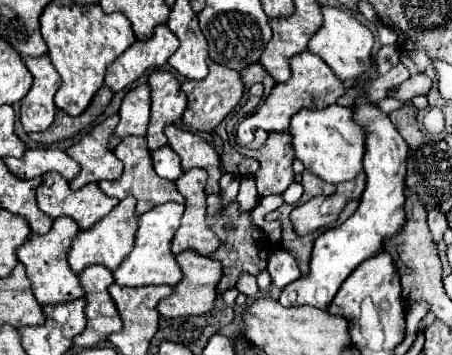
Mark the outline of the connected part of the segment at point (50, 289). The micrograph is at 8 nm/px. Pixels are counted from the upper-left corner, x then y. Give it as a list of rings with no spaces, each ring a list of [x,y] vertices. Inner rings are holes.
[[[67,216],[55,218],[53,228],[47,234],[31,232],[27,236],[27,242],[17,250],[17,258],[25,266],[27,278],[31,280],[31,290],[39,304],[61,304],[61,302],[69,302],[75,298],[83,298],[83,288],[79,284],[79,278],[77,274],[71,272],[65,260],[77,232],[79,232],[79,226],[73,220],[67,220]]]

